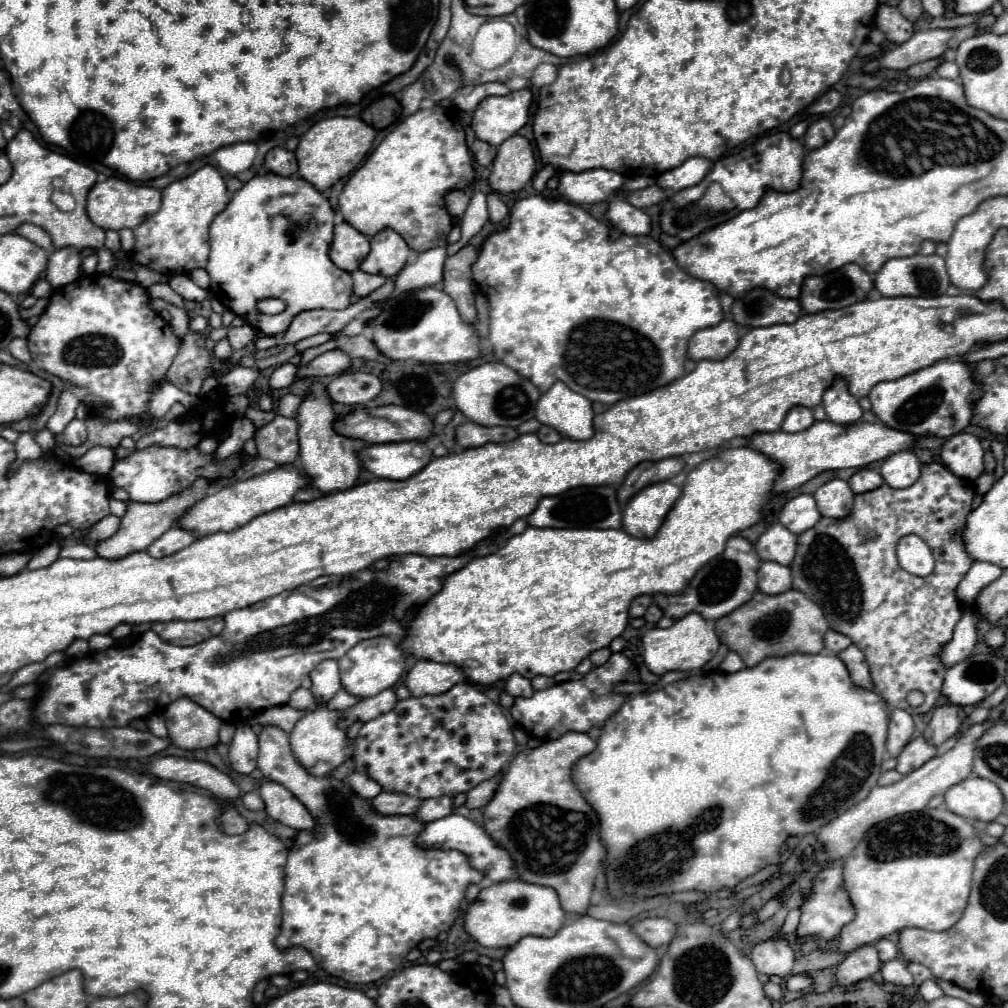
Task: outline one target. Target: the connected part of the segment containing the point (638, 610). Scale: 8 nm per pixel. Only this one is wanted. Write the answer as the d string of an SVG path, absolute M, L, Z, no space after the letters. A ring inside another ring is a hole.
M648 594L634 598L632 604L630 604L630 616L634 616L634 618L644 616L644 612L646 612L646 608L648 608L650 604L652 604L652 596L648 596Z

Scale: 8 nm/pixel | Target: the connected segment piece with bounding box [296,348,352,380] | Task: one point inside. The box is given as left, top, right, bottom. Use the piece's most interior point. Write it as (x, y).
(333, 362)

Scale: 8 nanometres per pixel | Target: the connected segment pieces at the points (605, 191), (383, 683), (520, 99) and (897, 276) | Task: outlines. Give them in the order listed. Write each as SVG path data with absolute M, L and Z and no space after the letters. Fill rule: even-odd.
M604 168L586 170L580 174L562 172L558 176L560 176L558 194L574 204L606 202L610 198L610 194L616 192L624 182L622 174L604 170Z
M392 636L368 638L368 640L362 640L360 644L356 644L354 648L350 648L338 660L338 668L340 668L342 688L348 694L354 694L358 698L370 698L382 690L392 688L400 680L400 676L404 672L404 652L398 648L398 640Z
M528 88L510 92L506 96L488 96L474 110L472 130L480 140L498 146L528 122L530 102L532 92ZM498 132L508 136L498 136Z
M914 254L914 256L908 256L908 258L888 260L876 272L874 284L880 290L880 294L888 296L888 298L894 298L894 296L940 296L950 286L950 280L948 280L948 274L946 274L944 258L940 258L938 254L930 254L930 256Z

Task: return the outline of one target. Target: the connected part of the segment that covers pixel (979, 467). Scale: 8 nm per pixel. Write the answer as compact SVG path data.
M960 432L950 436L940 452L942 462L948 470L968 482L974 482L984 472L984 450L974 434Z

